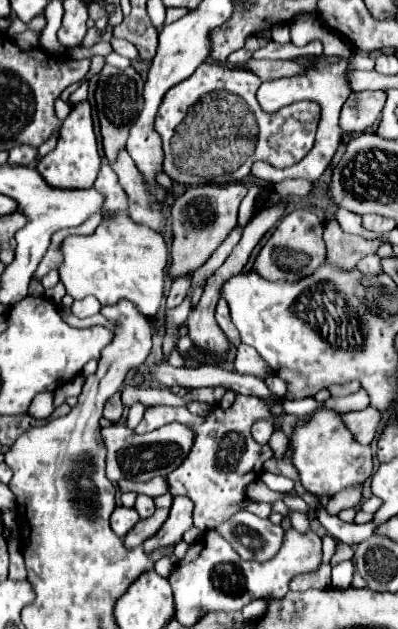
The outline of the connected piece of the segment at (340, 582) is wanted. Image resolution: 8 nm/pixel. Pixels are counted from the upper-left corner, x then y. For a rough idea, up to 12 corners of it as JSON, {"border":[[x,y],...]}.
{"border":[[351,562],[333,566],[333,588],[349,588]]}

